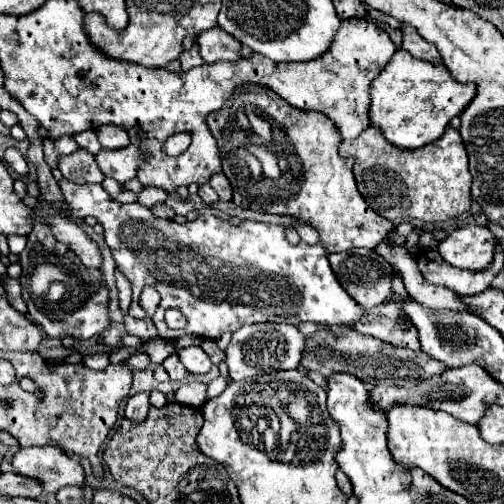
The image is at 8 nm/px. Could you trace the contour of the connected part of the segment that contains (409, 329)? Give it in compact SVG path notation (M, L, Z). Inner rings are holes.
M392 270L392 294L386 298L380 306L374 306L372 310L364 312L364 318L354 324L354 328L360 334L370 334L382 342L388 342L392 346L418 350L418 334L416 326L404 318L404 310L400 310L400 302L406 302L410 296L398 276L396 270Z

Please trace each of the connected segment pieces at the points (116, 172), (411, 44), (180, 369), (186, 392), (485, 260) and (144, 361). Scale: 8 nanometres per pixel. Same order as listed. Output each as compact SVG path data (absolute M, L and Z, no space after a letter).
M128 132L128 134L130 134L130 140L132 140L132 144L128 148L102 150L96 156L100 170L120 184L136 178L136 168L142 164L142 158L140 158L140 152L138 152L138 134L136 132Z
M402 24L402 48L408 50L414 58L420 58L420 60L426 60L426 62L432 62L432 64L440 64L442 62L436 46L428 44L416 32L416 28L408 26L408 24Z
M176 354L168 356L168 358L162 362L162 366L164 366L166 372L170 374L170 380L184 380L184 378L188 376L188 370L182 366L182 362L180 362L180 358L178 358Z
M186 382L182 388L176 390L176 402L186 406L200 406L206 400L206 384L202 382Z
M462 226L438 244L438 252L450 266L486 270L494 256L494 234L486 226Z
M134 352L126 360L126 366L132 368L132 370L144 370L144 368L148 368L148 364L150 364L150 358L146 354L142 354L142 352Z

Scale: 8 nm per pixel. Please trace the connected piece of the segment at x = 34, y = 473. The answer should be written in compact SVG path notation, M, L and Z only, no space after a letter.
M30 446L20 448L12 460L18 474L36 478L44 492L56 492L62 486L84 486L84 468L72 460L64 450L54 446Z

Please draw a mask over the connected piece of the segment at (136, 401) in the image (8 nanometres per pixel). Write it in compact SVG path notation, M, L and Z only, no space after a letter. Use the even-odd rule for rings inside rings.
M138 392L134 394L128 404L126 404L126 410L124 410L124 416L132 422L144 422L146 416L148 416L148 410L150 410L150 400L148 400L148 394L144 392Z

